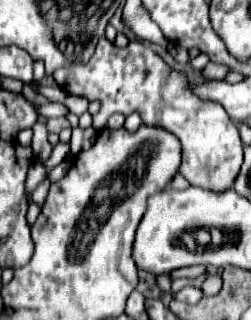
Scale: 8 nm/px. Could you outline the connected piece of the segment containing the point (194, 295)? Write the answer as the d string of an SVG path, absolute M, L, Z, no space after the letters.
M184 287L182 291L178 291L178 293L172 295L172 299L184 301L184 303L196 303L200 297L202 297L202 291L194 289L194 287Z

